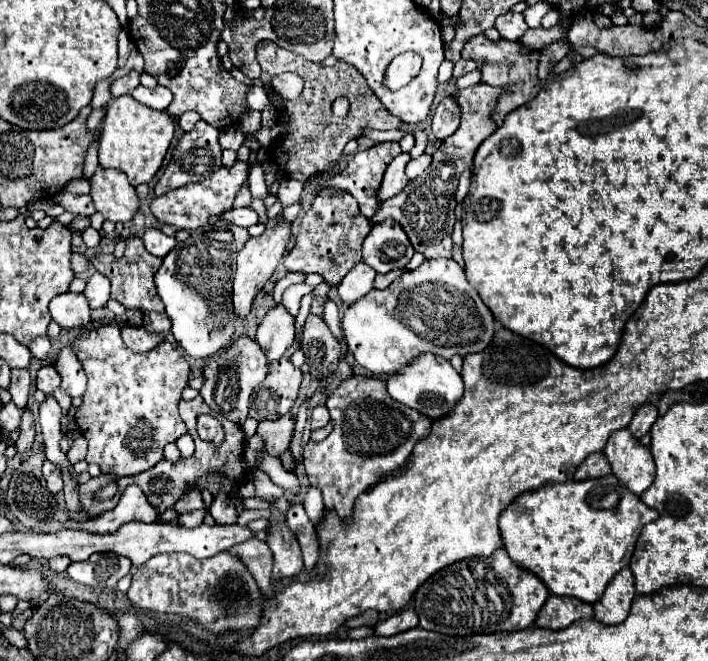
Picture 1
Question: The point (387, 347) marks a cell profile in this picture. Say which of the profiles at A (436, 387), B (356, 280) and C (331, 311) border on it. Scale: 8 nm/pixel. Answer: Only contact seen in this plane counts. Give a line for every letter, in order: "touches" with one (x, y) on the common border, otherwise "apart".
A: touches (416, 356)
B: touches (361, 298)
C: touches (340, 326)

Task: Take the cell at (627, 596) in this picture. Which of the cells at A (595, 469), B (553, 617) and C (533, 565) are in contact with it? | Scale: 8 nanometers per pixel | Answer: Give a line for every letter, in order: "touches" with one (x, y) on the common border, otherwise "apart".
A: apart
B: touches (592, 610)
C: touches (608, 583)

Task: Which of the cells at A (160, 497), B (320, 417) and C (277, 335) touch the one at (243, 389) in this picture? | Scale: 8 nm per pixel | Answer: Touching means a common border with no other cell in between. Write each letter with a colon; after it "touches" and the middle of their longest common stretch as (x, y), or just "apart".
A: touches (206, 403)
B: apart
C: touches (262, 349)

